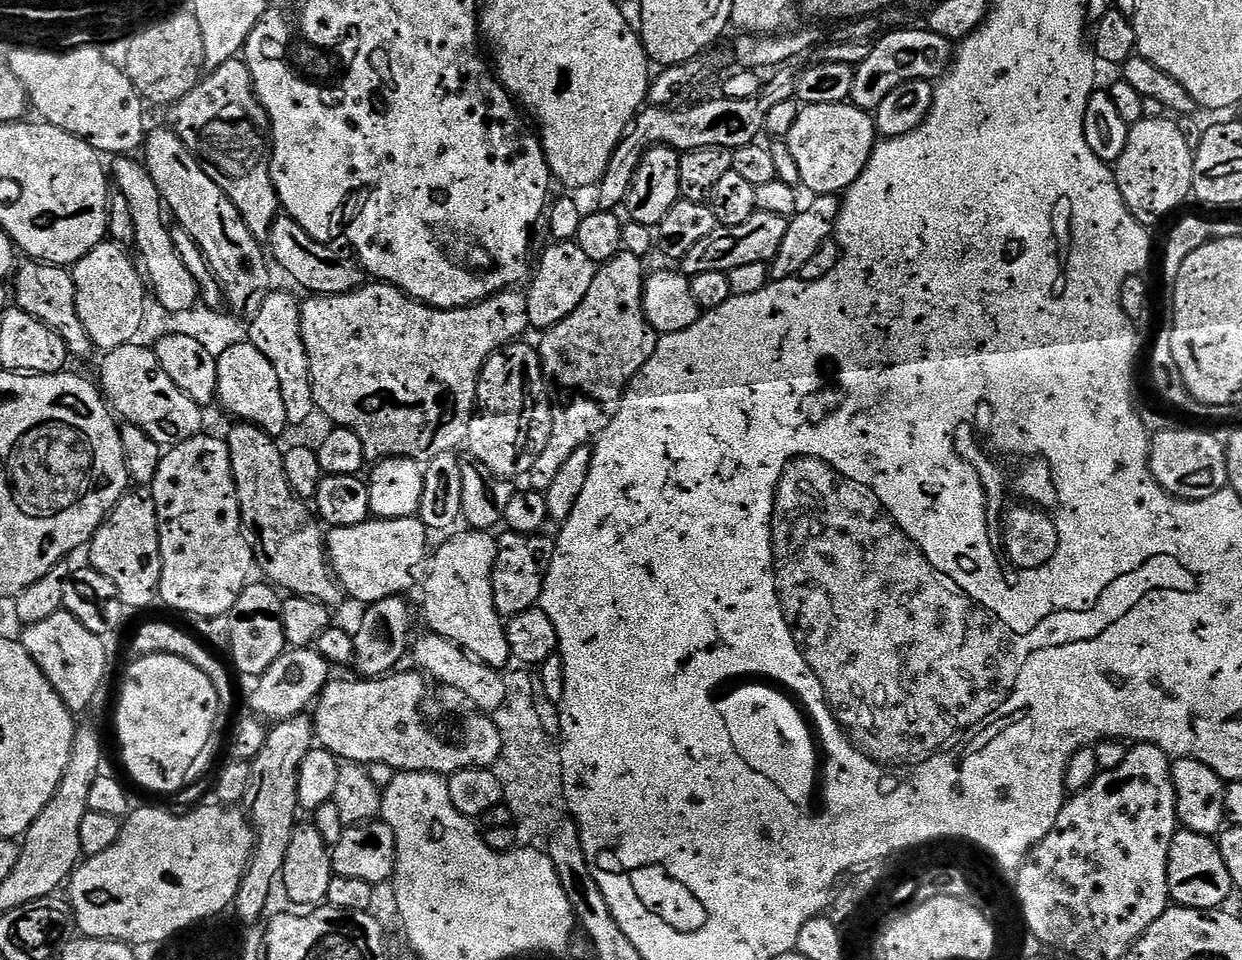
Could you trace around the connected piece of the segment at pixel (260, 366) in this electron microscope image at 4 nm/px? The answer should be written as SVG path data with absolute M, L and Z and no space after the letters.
M251 342L227 345L217 355L218 386L216 395L230 415L237 421L253 424L265 432L267 436L280 438L284 428L289 427L286 418L286 402L282 402L282 386L278 386L278 374L274 374L274 366L270 366L270 358L262 354Z

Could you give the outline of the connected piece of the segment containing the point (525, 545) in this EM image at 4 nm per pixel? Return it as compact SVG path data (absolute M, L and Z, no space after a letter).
M504 530L496 542L496 561L492 567L494 606L501 618L511 618L537 607L544 589L544 575L554 562L555 539L550 535Z

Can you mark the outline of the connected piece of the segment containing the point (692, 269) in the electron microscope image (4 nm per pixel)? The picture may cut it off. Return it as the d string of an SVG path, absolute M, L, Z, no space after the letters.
M757 211L739 226L717 226L710 234L706 234L706 238L702 238L702 242L696 243L690 249L690 254L686 254L683 260L679 261L679 271L691 278L698 274L706 274L706 270L729 272L738 270L738 266L747 266L753 262L768 264L778 254L778 246L782 246L782 237L786 235L788 221L787 216Z

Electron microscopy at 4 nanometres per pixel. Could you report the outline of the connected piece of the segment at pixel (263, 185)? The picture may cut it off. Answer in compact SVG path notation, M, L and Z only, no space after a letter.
M237 58L230 62L222 62L222 66L211 69L201 79L198 86L194 86L194 90L190 90L190 94L186 94L186 98L182 98L178 103L171 105L172 121L170 127L172 131L178 134L178 138L182 138L182 142L186 142L186 146L190 150L190 154L194 154L194 158L198 158L198 162L202 166L202 170L206 170L206 174L210 174L210 178L214 182L218 182L218 186L226 194L226 198L230 198L230 202L234 202L234 206L238 210L238 214L242 214L242 218L246 222L246 226L250 230L250 234L254 234L254 238L261 242L267 241L268 235L272 233L272 227L277 216L281 215L280 199L276 193L276 187L272 181L272 142L270 139L270 125L268 122L268 111L262 106L262 102L256 97L256 86L252 83L252 75L247 64L243 59Z

